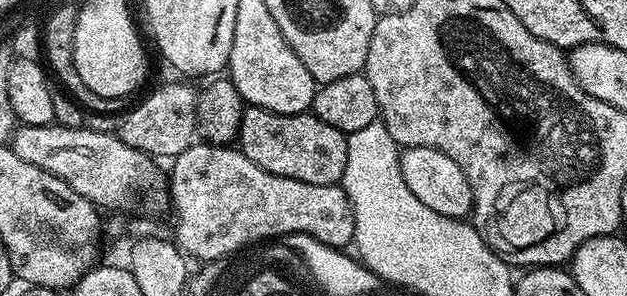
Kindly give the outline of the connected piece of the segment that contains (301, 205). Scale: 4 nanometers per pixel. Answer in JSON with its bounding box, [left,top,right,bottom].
[248,168,353,246]

